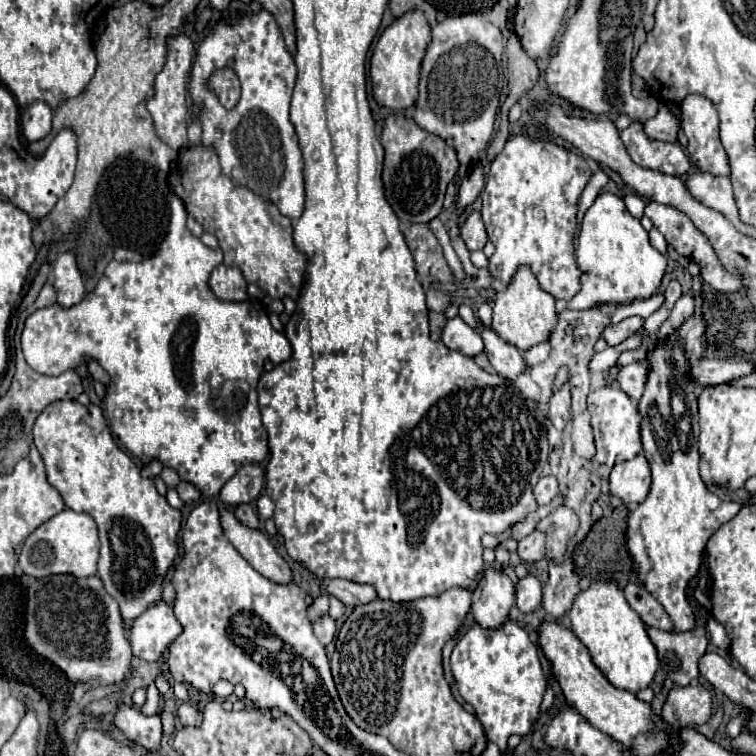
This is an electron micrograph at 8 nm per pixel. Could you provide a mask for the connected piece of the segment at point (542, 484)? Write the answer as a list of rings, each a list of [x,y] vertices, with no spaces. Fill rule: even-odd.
[[[541,477],[539,483],[535,485],[533,489],[533,495],[535,495],[535,501],[537,505],[549,505],[551,499],[557,495],[557,483],[555,483],[555,477]]]

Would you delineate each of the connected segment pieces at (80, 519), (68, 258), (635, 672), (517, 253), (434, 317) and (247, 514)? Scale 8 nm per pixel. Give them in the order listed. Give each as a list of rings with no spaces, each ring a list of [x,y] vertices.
[[[63,509],[39,529],[35,529],[27,539],[19,555],[19,567],[31,577],[49,577],[55,573],[69,573],[75,577],[93,577],[97,575],[99,561],[99,539],[97,527],[91,515],[75,513]]]
[[[61,253],[53,263],[53,287],[57,291],[57,303],[63,309],[77,305],[85,297],[85,283],[77,269],[73,253]]]
[[[615,579],[595,581],[587,589],[579,591],[571,605],[569,621],[571,631],[589,649],[593,663],[615,687],[631,693],[649,687],[659,665],[657,649],[647,635],[645,623],[631,609],[623,595],[623,587]]]
[[[511,135],[505,143],[505,149],[491,163],[491,171],[487,175],[487,185],[481,193],[483,199],[483,221],[489,235],[489,241],[497,247],[495,255],[489,259],[491,275],[509,283],[511,275],[519,265],[529,265],[535,271],[541,287],[551,293],[555,299],[571,299],[579,291],[581,271],[575,265],[575,215],[577,215],[577,199],[585,189],[591,177],[591,169],[583,161],[583,157],[567,151],[555,143],[531,141],[523,135]]]
[[[431,311],[429,313],[429,323],[431,323],[431,339],[433,341],[439,341],[441,339],[441,331],[447,323],[447,315],[445,313],[437,313],[437,311]]]
[[[249,503],[237,505],[237,507],[235,507],[235,517],[237,517],[243,525],[247,525],[247,527],[253,527],[253,529],[259,527],[259,517],[257,517],[255,509],[253,509]]]

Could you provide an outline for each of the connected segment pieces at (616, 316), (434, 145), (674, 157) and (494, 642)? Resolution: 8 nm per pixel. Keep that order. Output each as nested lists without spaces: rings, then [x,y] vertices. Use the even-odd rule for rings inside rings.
[[[658,294],[646,300],[635,300],[627,305],[619,305],[619,309],[611,315],[611,323],[619,323],[621,319],[631,316],[640,316],[644,319],[656,311],[664,302],[664,296]]]
[[[393,113],[383,123],[381,145],[385,149],[383,185],[385,197],[401,223],[429,223],[443,211],[449,181],[459,169],[457,153],[441,137],[423,131],[403,113]],[[417,151],[417,153],[415,153]]]
[[[633,121],[625,131],[621,131],[621,139],[629,157],[643,169],[653,169],[665,175],[679,177],[691,169],[689,157],[677,143],[649,141],[639,121]]]
[[[505,621],[497,629],[473,625],[455,645],[451,653],[451,671],[461,697],[475,709],[487,741],[507,749],[509,735],[527,735],[539,717],[539,705],[547,689],[547,677],[535,643],[513,621]]]

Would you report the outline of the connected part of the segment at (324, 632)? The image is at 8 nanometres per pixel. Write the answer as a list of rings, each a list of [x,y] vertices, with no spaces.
[[[323,615],[319,617],[317,621],[313,621],[313,633],[315,637],[319,639],[321,645],[329,645],[337,633],[337,625],[335,625],[335,619],[329,617],[329,615]]]

